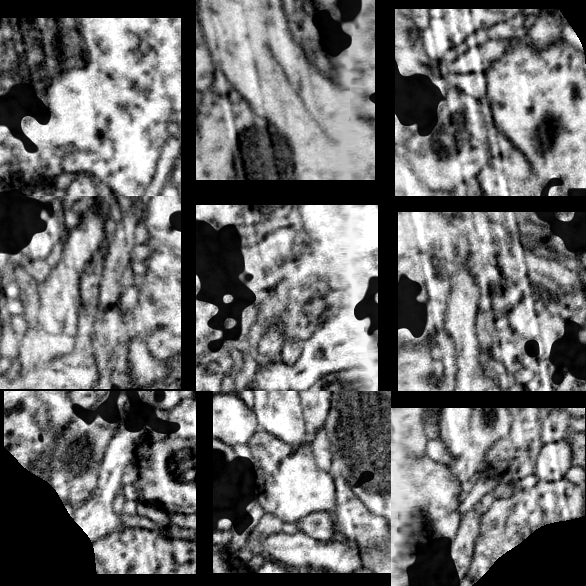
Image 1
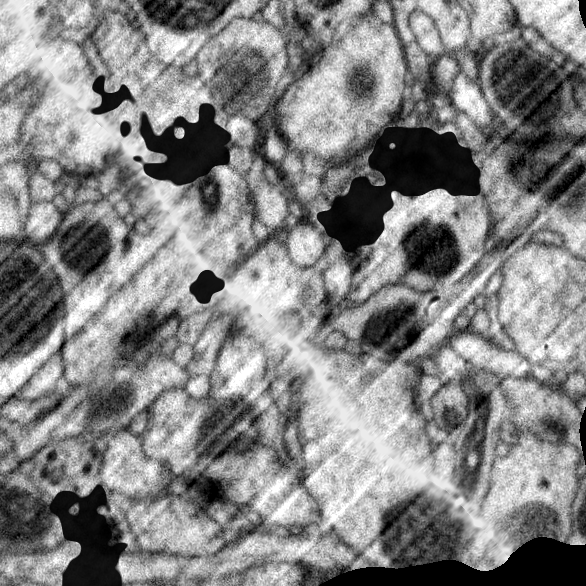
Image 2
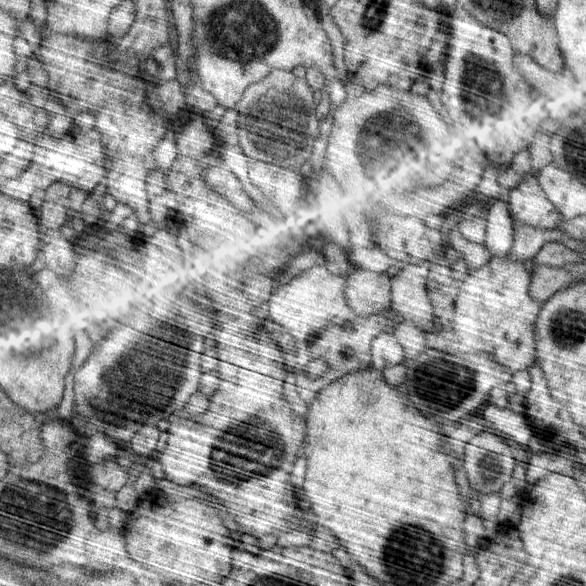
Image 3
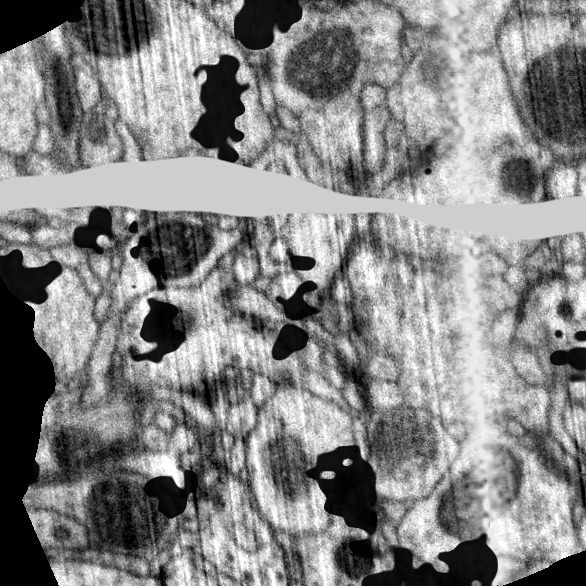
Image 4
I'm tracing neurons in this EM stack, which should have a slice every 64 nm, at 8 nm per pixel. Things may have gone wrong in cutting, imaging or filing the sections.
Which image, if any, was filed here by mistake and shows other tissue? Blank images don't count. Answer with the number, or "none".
1

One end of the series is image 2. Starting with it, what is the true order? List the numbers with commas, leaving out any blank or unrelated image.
2, 4, 3

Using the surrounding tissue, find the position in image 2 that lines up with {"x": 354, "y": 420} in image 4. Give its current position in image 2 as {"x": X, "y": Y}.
{"x": 279, "y": 120}

